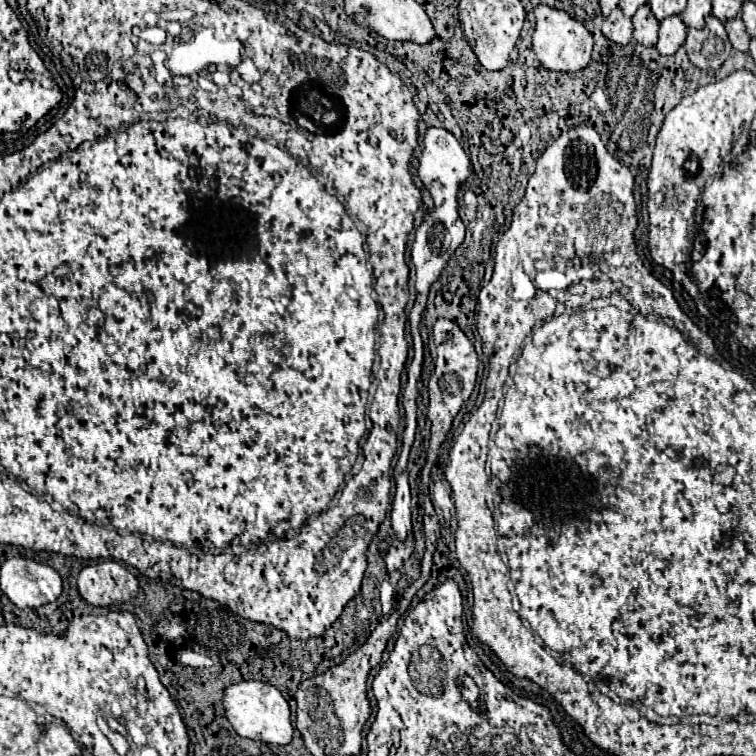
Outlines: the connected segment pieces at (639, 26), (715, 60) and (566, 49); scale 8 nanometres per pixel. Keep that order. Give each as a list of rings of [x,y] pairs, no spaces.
[[[644,4],[636,10],[636,14],[632,16],[632,22],[634,22],[636,42],[644,44],[644,46],[654,46],[658,40],[658,22],[656,22],[656,18],[652,18],[652,10],[648,4]]]
[[[712,14],[706,18],[704,28],[688,30],[684,48],[692,64],[698,68],[718,68],[728,56],[734,54],[734,48],[728,42],[724,24]]]
[[[538,4],[534,8],[534,16],[536,16],[536,30],[532,34],[532,46],[544,68],[558,72],[578,72],[590,64],[590,52],[594,40],[592,34],[584,28],[584,24],[574,20],[568,12],[550,8],[546,4]]]

